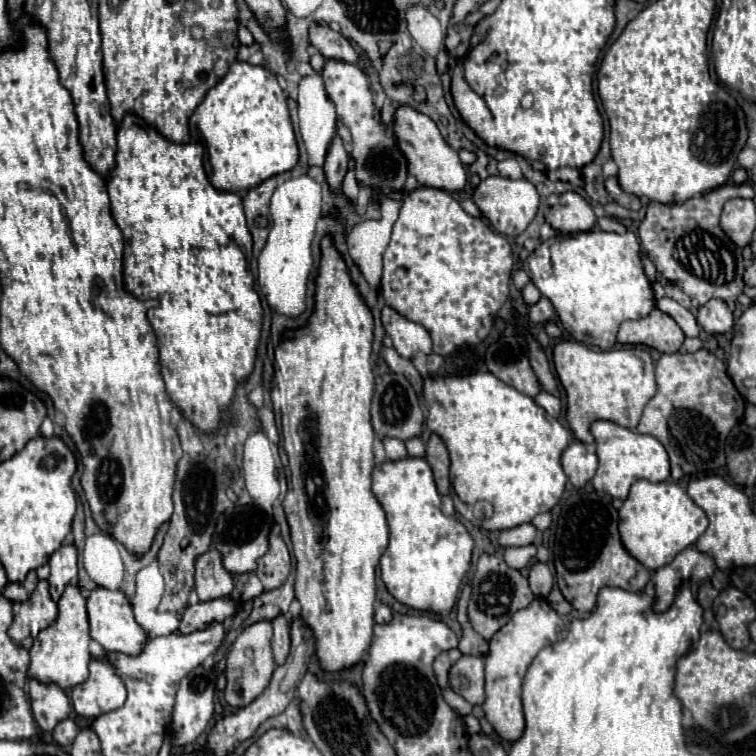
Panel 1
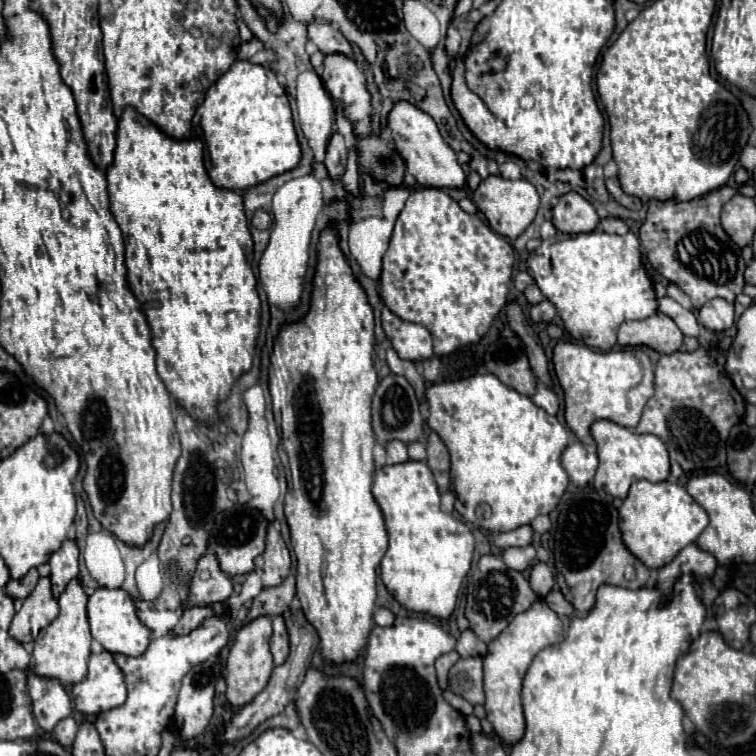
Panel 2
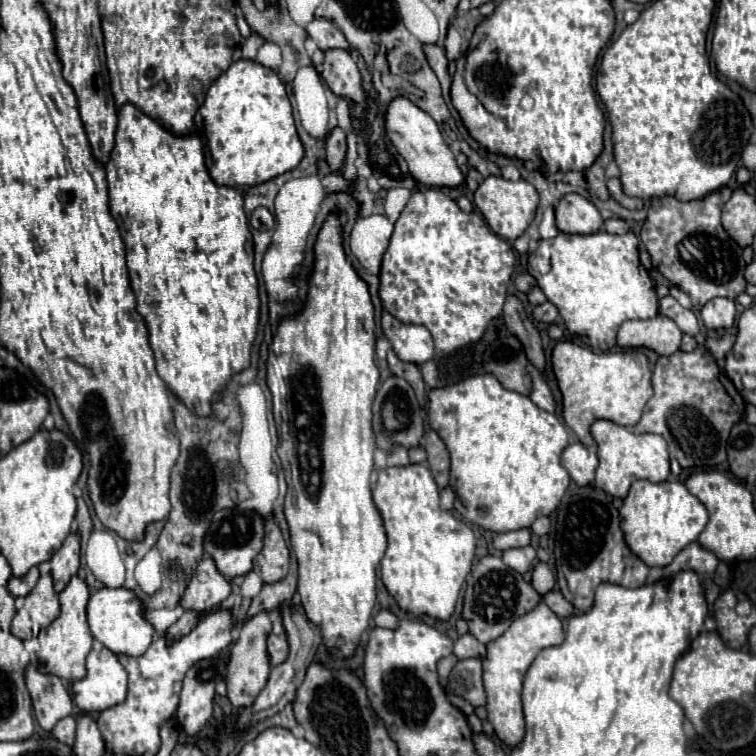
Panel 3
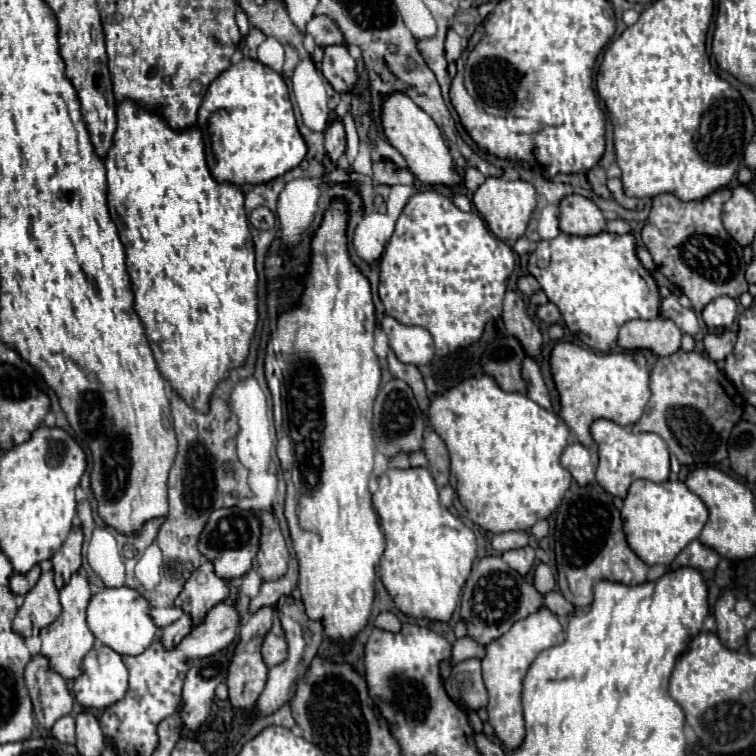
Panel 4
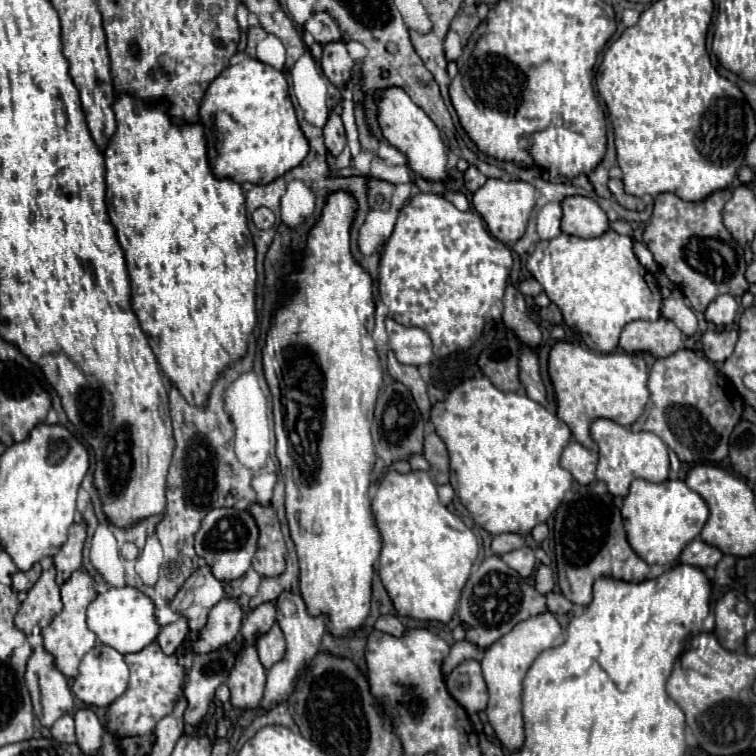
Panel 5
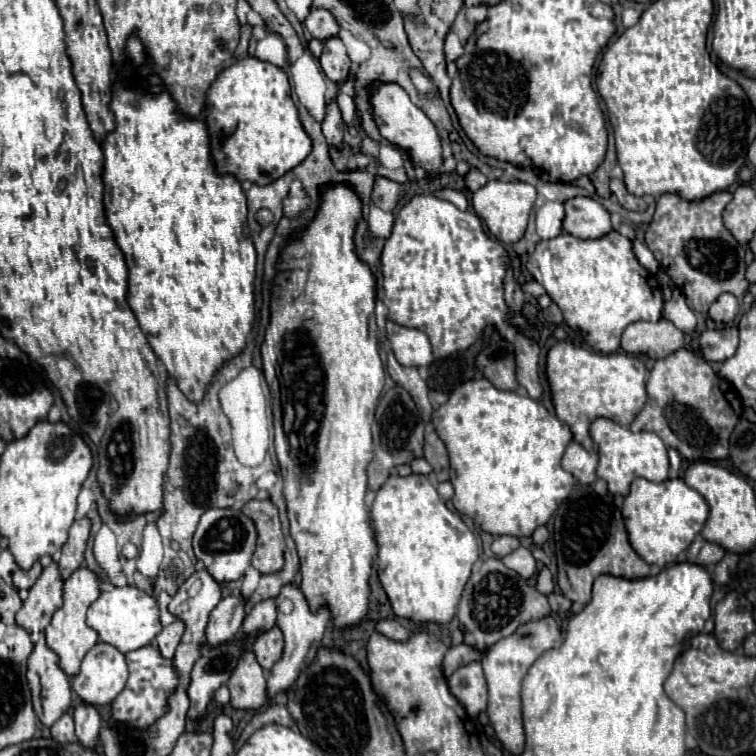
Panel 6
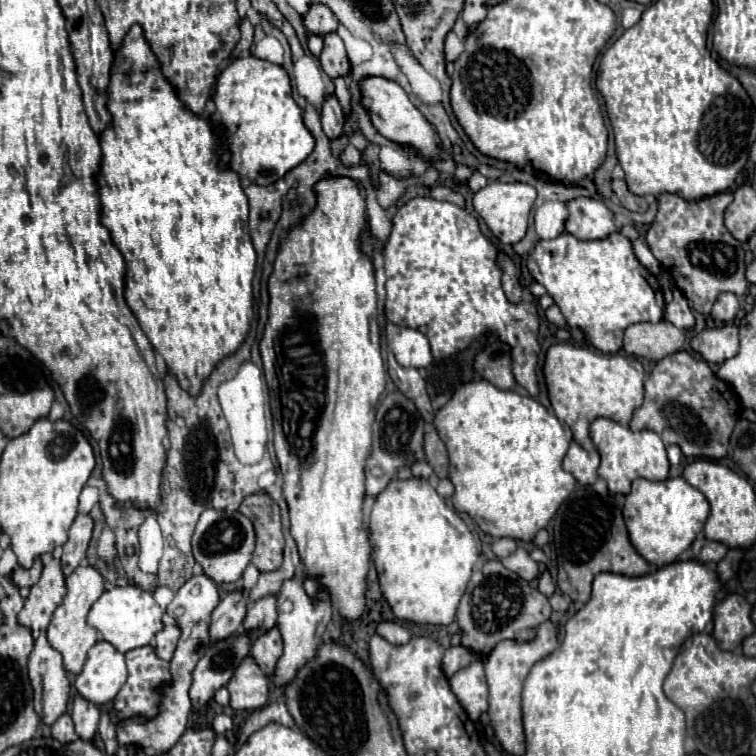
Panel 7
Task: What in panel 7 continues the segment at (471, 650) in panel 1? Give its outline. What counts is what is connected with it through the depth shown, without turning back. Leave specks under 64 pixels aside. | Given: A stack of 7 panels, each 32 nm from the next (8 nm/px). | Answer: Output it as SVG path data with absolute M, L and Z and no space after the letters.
M456 646L456 648L448 648L444 652L444 658L442 658L442 670L448 678L452 678L460 668L466 668L470 662L478 660L480 656L476 656L474 652L470 652L470 660L468 660L468 650L462 648L462 646Z

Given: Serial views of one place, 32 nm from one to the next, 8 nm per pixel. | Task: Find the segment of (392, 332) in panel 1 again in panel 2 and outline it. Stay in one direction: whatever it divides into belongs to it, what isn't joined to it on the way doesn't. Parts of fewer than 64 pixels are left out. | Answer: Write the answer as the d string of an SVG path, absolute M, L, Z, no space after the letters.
M388 308L382 310L382 328L386 332L386 338L392 342L392 348L402 360L418 362L432 358L432 336L430 332L412 322L404 322L398 316L394 316Z

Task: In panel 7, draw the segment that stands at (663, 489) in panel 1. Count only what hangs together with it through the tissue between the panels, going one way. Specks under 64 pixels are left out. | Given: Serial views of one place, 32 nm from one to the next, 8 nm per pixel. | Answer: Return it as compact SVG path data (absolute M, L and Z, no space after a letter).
M682 476L662 482L638 478L632 482L632 492L626 496L624 504L624 520L632 546L640 552L640 556L656 566L676 562L676 558L692 546L698 532L704 528L708 512L710 504L706 496L692 488Z

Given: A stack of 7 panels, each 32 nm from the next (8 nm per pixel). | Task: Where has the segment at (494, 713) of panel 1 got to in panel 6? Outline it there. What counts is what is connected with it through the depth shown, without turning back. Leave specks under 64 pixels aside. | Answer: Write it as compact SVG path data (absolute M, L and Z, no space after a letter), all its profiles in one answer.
M544 618L540 622L526 624L516 634L496 642L482 658L484 676L488 682L488 718L490 724L510 754L520 754L524 750L524 728L522 728L522 710L520 710L520 688L528 668L548 650L562 644L562 634L554 618Z

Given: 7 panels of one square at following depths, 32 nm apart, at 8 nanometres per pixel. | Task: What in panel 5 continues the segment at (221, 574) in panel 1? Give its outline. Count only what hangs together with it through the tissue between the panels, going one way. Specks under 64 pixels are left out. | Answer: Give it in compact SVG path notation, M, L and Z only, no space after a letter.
M208 566L198 568L178 590L170 608L188 620L186 642L198 640L200 630L206 624L208 612L224 598L224 586L216 580Z

